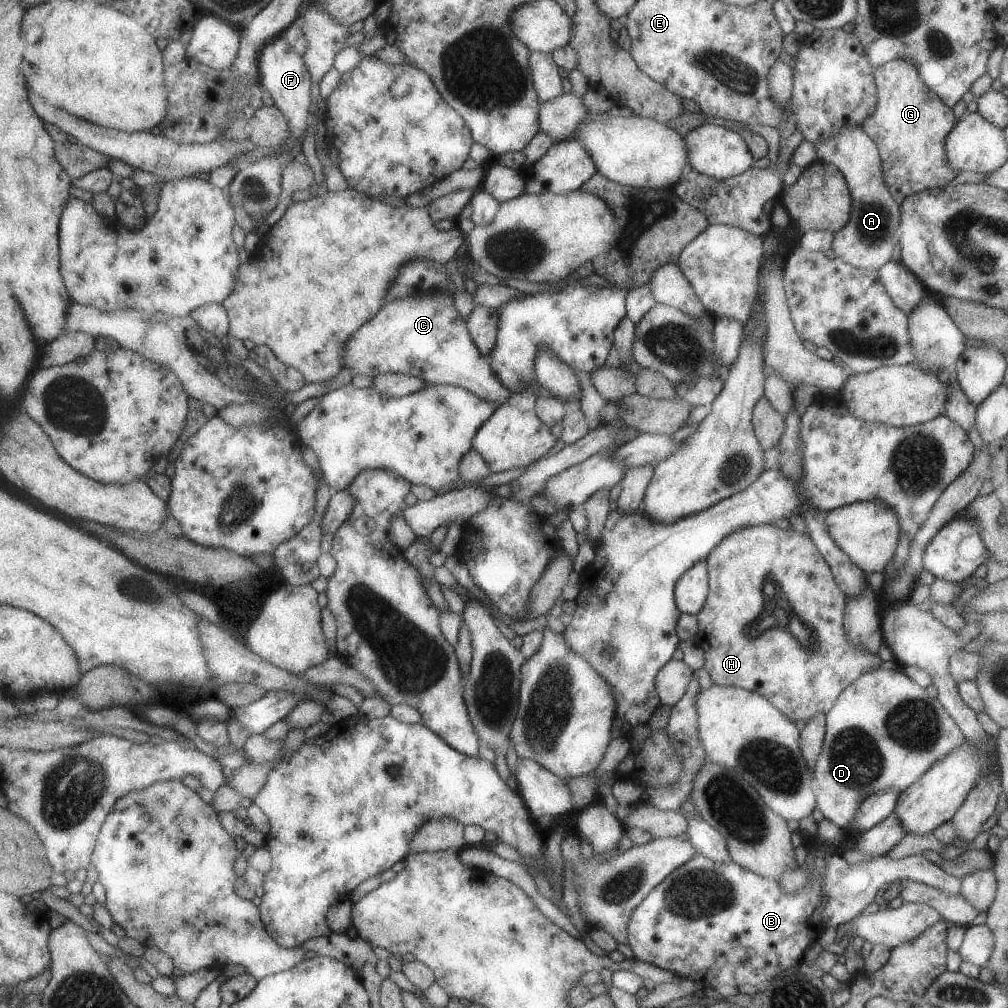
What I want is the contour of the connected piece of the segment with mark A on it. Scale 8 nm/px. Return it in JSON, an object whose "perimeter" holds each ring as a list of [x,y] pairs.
{"perimeter":[[[852,127],[851,129],[843,128],[836,135],[814,146],[821,161],[834,164],[844,175],[852,197],[852,210],[849,221],[839,231],[833,233],[834,240],[831,247],[835,252],[835,258],[855,267],[878,270],[891,260],[894,246],[899,243],[901,205],[894,200],[888,185],[885,183],[881,153],[877,144],[864,132],[862,127]]]}

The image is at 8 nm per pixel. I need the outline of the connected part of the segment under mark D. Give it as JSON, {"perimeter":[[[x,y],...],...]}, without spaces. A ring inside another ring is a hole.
{"perimeter":[[[878,668],[865,672],[840,693],[834,708],[825,714],[823,747],[820,758],[818,758],[816,766],[813,768],[817,807],[821,810],[824,817],[831,820],[834,824],[837,824],[838,827],[846,831],[852,831],[852,817],[856,814],[858,807],[867,796],[870,796],[872,793],[888,791],[889,789],[894,789],[898,793],[904,792],[906,788],[910,787],[913,782],[916,782],[916,780],[926,773],[936,761],[942,760],[948,753],[958,749],[965,741],[966,737],[964,733],[960,730],[956,721],[950,716],[950,713],[944,708],[944,705],[937,698],[928,697],[926,688],[920,686],[915,680],[910,679],[903,670]]]}

